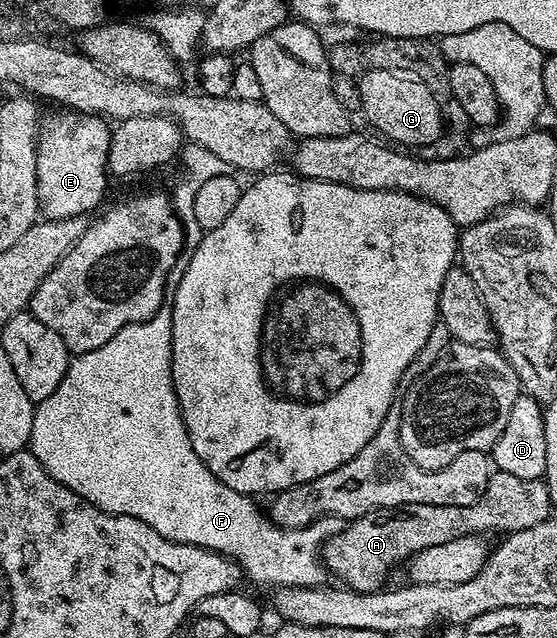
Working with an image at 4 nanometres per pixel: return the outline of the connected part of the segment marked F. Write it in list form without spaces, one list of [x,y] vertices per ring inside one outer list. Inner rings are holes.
[[[169,306],[161,307],[150,320],[123,326],[123,330],[119,330],[119,334],[115,334],[115,338],[111,338],[111,342],[99,346],[99,350],[74,355],[70,359],[67,374],[63,378],[63,382],[59,382],[55,394],[51,394],[51,398],[40,401],[34,407],[33,425],[31,426],[27,448],[35,458],[39,458],[43,470],[47,470],[47,474],[51,474],[51,478],[55,478],[55,482],[75,490],[75,494],[79,494],[99,510],[110,512],[116,516],[139,518],[150,524],[155,530],[159,530],[159,534],[163,534],[163,538],[167,538],[171,542],[199,546],[223,554],[231,560],[236,560],[248,579],[250,576],[255,583],[262,584],[263,587],[269,588],[268,590],[316,588],[324,585],[327,569],[321,558],[321,550],[329,541],[329,537],[339,534],[346,526],[346,521],[340,520],[337,516],[320,516],[314,524],[308,524],[305,528],[281,528],[278,524],[274,524],[262,509],[261,512],[257,509],[258,501],[254,497],[244,496],[239,494],[237,490],[231,490],[231,486],[219,482],[219,478],[215,478],[215,474],[211,474],[211,470],[207,470],[207,466],[203,466],[199,454],[195,454],[195,450],[191,446],[187,426],[181,417],[179,398],[173,389],[173,310]]]

